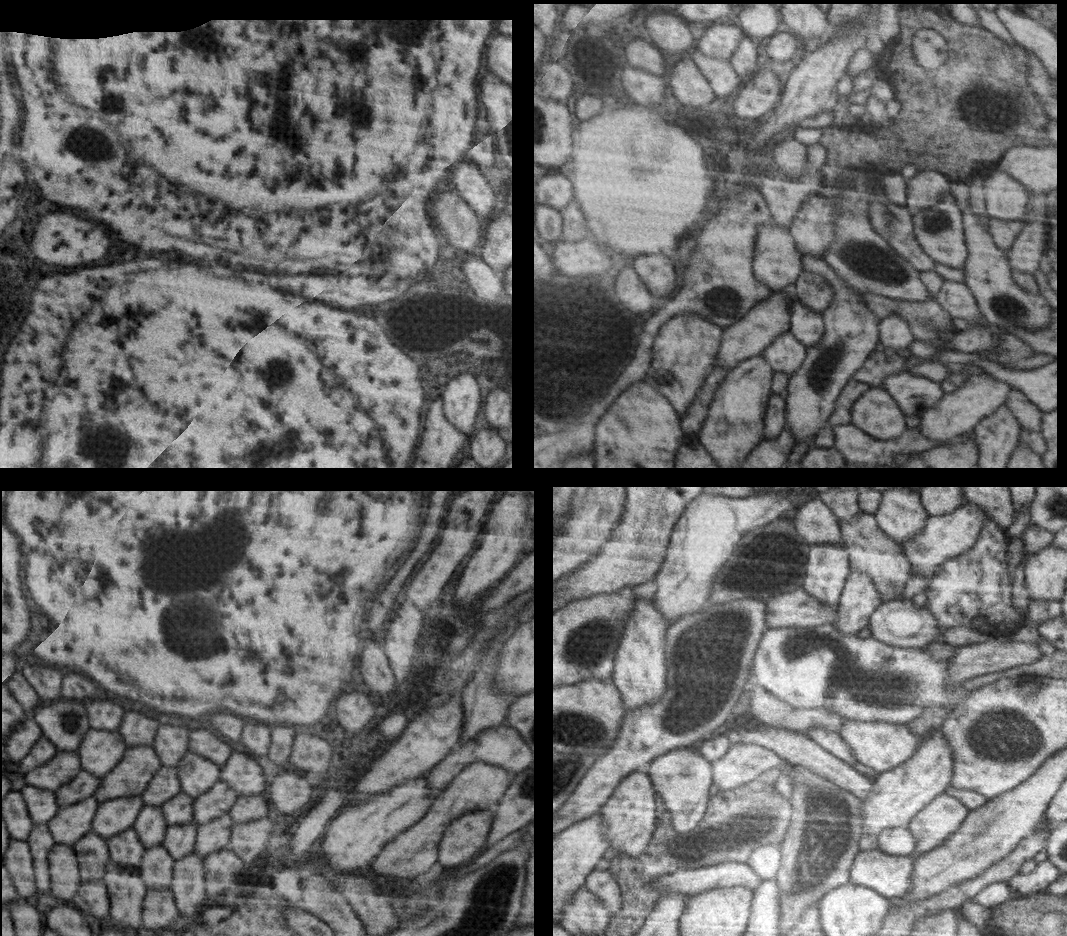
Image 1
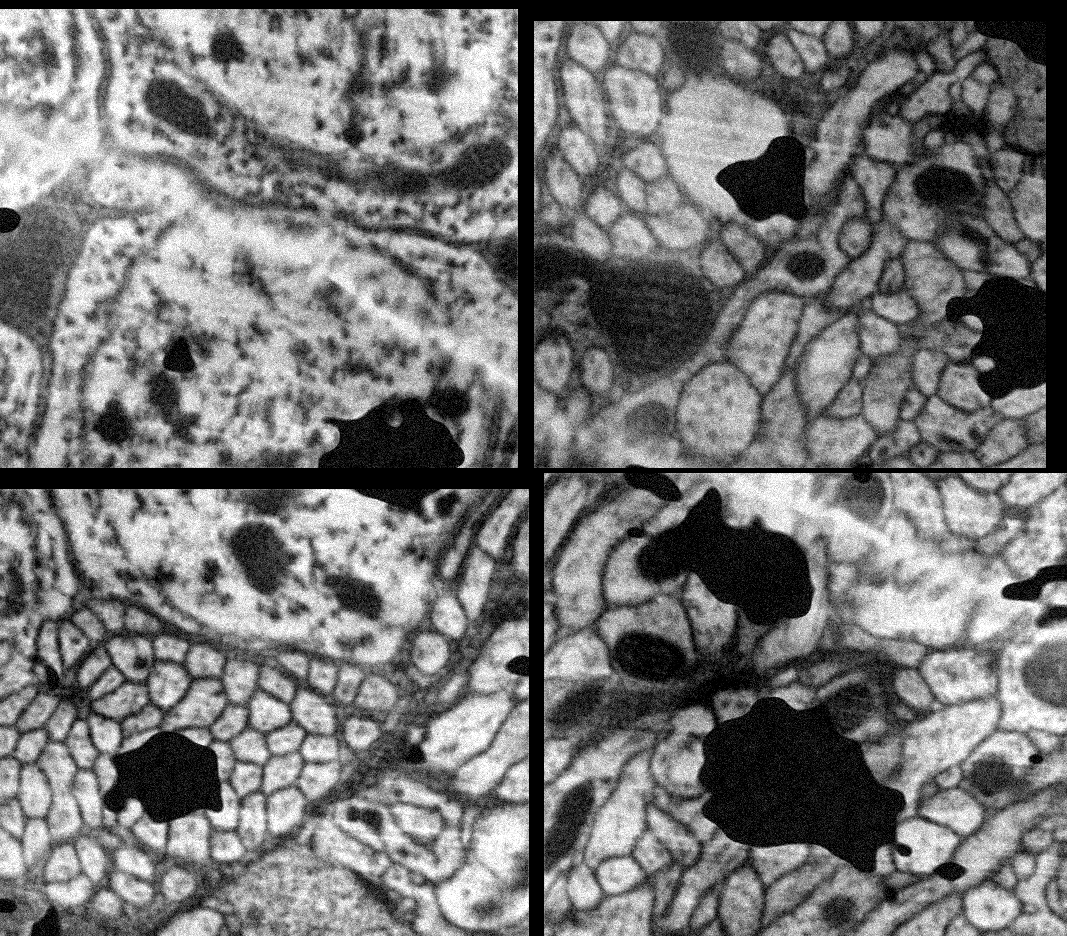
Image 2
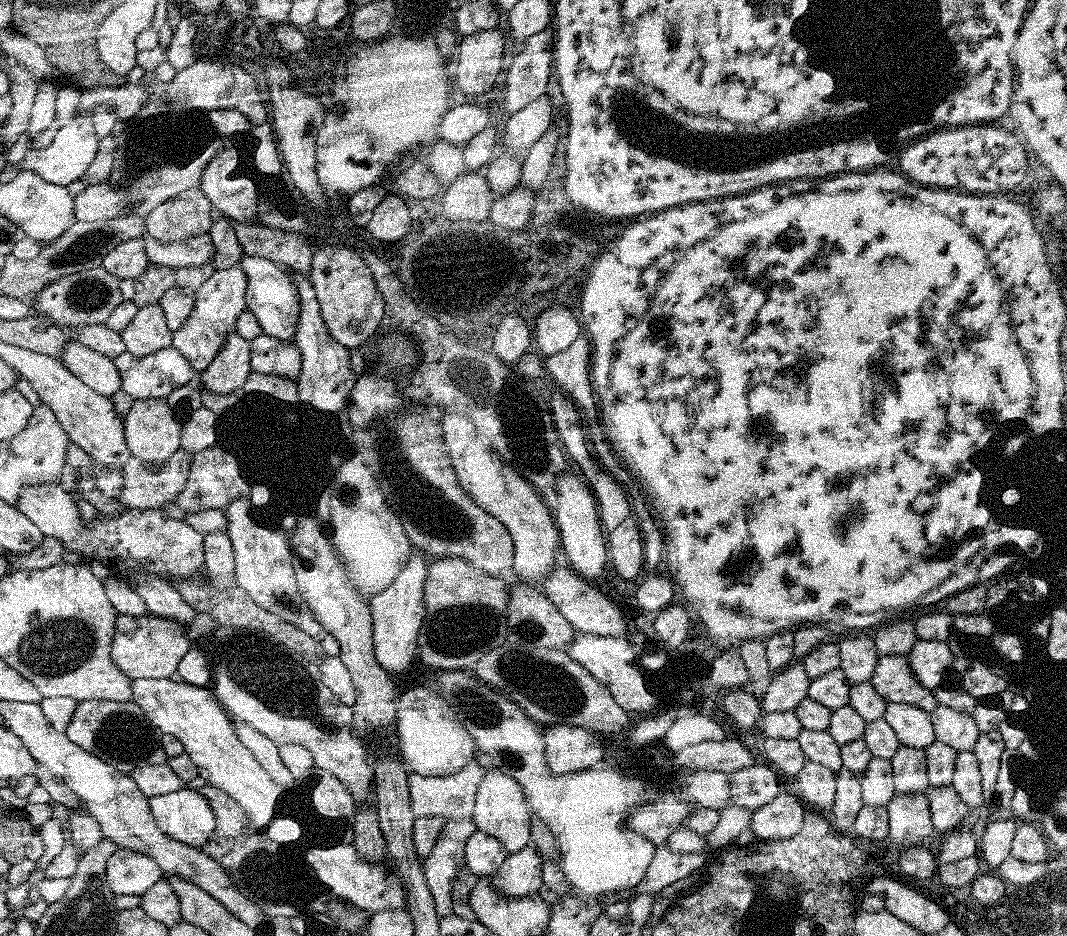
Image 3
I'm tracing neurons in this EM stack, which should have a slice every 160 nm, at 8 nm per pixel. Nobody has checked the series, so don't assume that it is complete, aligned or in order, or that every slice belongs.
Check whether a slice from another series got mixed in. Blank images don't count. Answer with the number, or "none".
none

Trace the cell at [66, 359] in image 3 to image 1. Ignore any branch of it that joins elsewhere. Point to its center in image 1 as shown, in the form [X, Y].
[943, 495]

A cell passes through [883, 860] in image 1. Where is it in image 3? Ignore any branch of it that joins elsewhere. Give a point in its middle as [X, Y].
[156, 780]

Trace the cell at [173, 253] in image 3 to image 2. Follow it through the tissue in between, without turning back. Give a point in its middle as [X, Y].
[897, 308]

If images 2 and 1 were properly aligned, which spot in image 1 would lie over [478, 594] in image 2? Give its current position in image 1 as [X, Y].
[411, 659]

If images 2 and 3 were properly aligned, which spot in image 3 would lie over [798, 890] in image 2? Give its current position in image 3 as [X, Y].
[315, 860]

